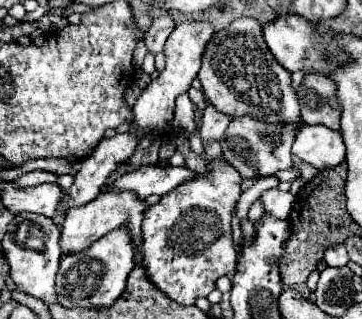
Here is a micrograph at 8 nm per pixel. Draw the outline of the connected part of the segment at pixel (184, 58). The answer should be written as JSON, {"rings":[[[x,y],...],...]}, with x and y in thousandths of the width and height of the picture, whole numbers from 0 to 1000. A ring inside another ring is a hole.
{"rings":[[[508,66],[497,72],[470,122],[459,129],[453,172],[459,172],[459,210],[442,229],[436,248],[420,248],[414,266],[392,285],[381,317],[370,323],[370,386],[392,398],[403,417],[459,417],[475,398],[475,348],[481,348],[481,310],[525,279],[525,254],[552,223],[552,185],[564,166],[569,135],[580,129],[591,103],[586,72],[575,66]]]}

